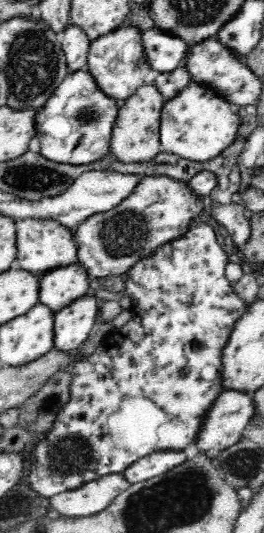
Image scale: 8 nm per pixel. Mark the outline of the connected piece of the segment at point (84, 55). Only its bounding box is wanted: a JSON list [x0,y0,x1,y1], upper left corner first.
[61,23,92,71]

